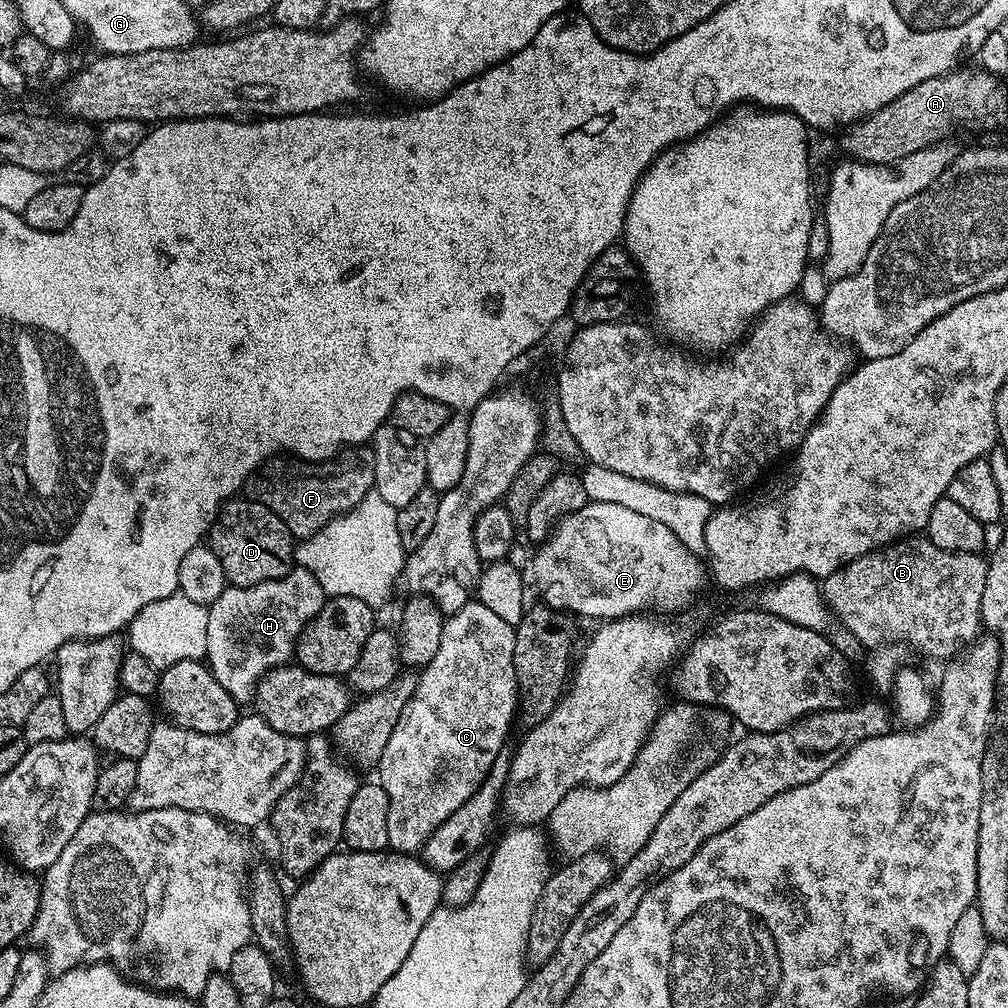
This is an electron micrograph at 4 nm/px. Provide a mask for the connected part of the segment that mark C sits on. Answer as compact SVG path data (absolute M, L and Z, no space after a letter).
M469 602L445 619L438 654L419 673L417 689L402 710L378 765L378 783L386 790L390 802L390 822L386 822L386 828L391 851L419 853L430 834L481 788L494 762L505 751L504 739L512 715L518 712L515 641L515 627L502 622L490 606L479 602Z

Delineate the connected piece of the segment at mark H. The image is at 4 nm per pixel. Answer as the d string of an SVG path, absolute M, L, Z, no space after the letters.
M299 566L293 567L291 572L287 572L282 578L277 580L267 580L261 584L254 585L253 588L233 588L231 586L225 588L224 593L220 595L212 604L207 605L208 621L206 622L206 650L204 651L208 671L214 674L214 678L218 682L218 686L222 686L222 690L226 690L226 694L230 694L230 698L236 700L237 705L244 706L244 703L253 699L256 684L263 676L271 670L287 665L293 659L296 651L296 639L302 634L302 630L311 620L320 612L321 606L325 602L325 594L322 586L318 586L318 578L314 578L314 574L310 574L306 569Z

